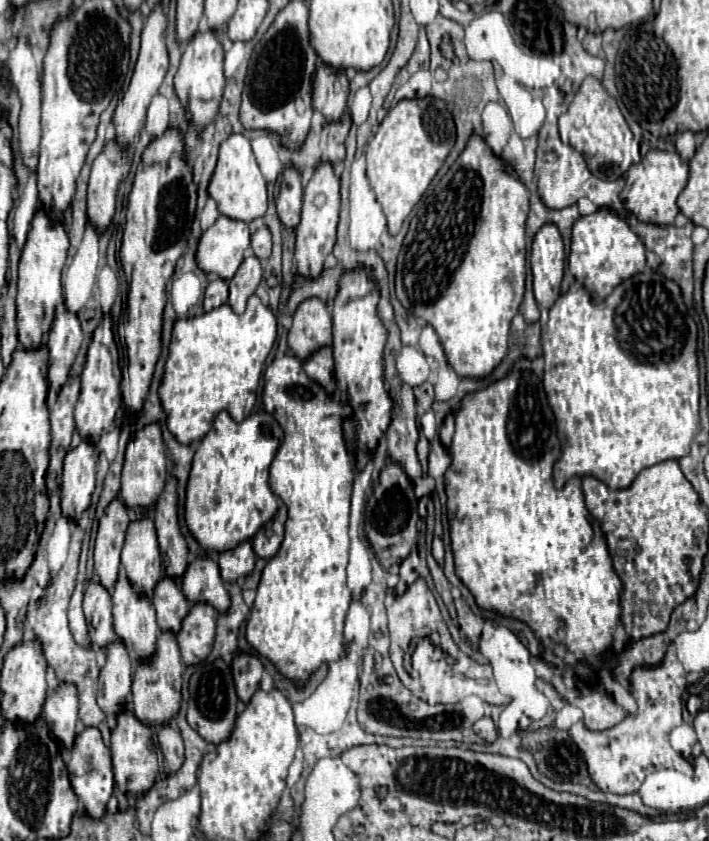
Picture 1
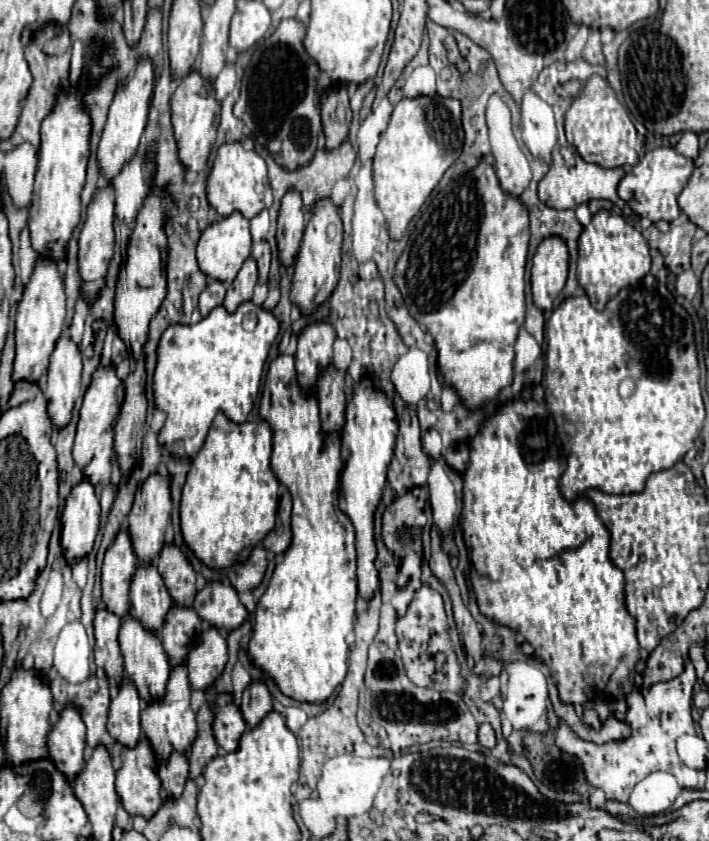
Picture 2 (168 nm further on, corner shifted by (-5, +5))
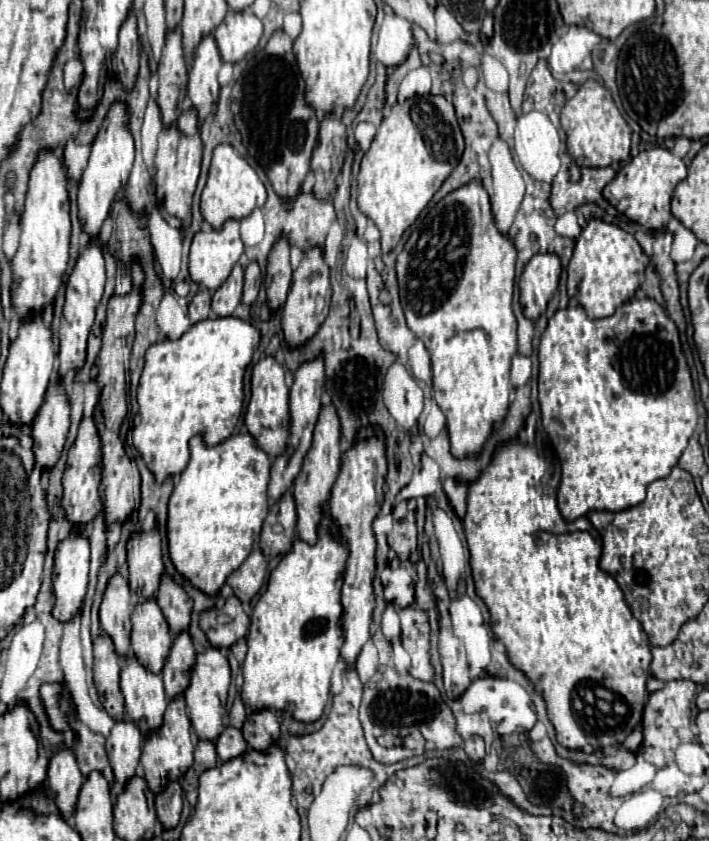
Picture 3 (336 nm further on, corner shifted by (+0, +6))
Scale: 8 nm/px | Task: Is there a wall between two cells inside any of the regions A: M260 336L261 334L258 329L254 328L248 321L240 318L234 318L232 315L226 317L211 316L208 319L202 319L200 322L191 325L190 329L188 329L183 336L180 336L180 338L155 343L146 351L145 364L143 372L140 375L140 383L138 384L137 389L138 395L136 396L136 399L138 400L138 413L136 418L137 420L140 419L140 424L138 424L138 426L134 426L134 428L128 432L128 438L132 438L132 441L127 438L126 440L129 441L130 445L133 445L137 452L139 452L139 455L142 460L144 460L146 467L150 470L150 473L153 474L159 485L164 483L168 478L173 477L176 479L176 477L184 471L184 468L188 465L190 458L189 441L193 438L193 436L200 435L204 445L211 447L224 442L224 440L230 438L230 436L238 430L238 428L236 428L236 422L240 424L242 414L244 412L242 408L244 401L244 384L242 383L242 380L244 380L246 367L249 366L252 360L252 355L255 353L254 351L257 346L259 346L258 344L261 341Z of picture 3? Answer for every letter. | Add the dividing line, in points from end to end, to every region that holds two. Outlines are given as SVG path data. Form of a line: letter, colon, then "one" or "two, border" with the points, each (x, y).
A: one

